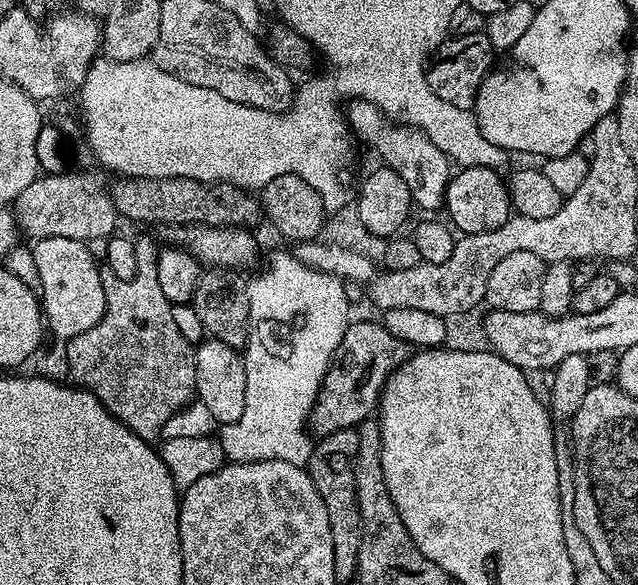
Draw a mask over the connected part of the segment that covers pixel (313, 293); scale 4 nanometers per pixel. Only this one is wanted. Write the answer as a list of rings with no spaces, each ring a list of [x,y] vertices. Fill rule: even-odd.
[[[279,250],[269,260],[267,270],[252,277],[247,288],[251,331],[242,351],[245,364],[245,412],[241,412],[241,420],[226,423],[218,431],[217,437],[228,463],[285,460],[289,464],[306,467],[313,445],[309,433],[311,409],[323,387],[323,377],[335,355],[337,344],[341,344],[341,338],[351,320],[347,288],[342,279],[331,273],[311,269],[290,251]]]

